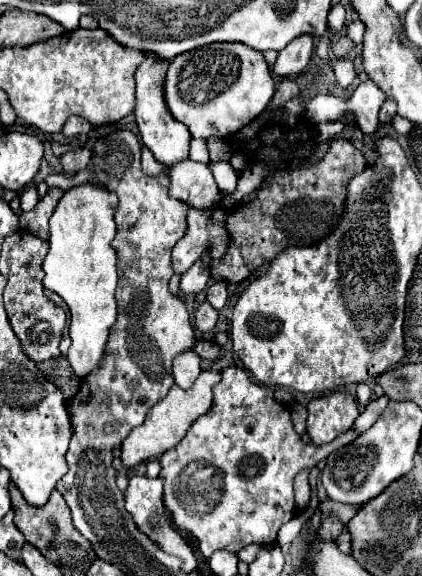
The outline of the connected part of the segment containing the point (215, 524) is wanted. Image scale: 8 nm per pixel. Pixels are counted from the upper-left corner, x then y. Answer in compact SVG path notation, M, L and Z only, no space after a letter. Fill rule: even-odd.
M229 366L223 370L221 382L213 388L211 410L195 420L187 436L159 458L159 478L165 482L165 508L173 524L197 540L205 558L209 558L215 550L229 550L231 554L237 554L247 544L275 544L279 528L295 516L293 478L297 472L311 470L321 458L347 446L355 438L357 432L351 428L331 444L305 444L293 428L291 410L275 400L273 388L257 384L243 368Z

